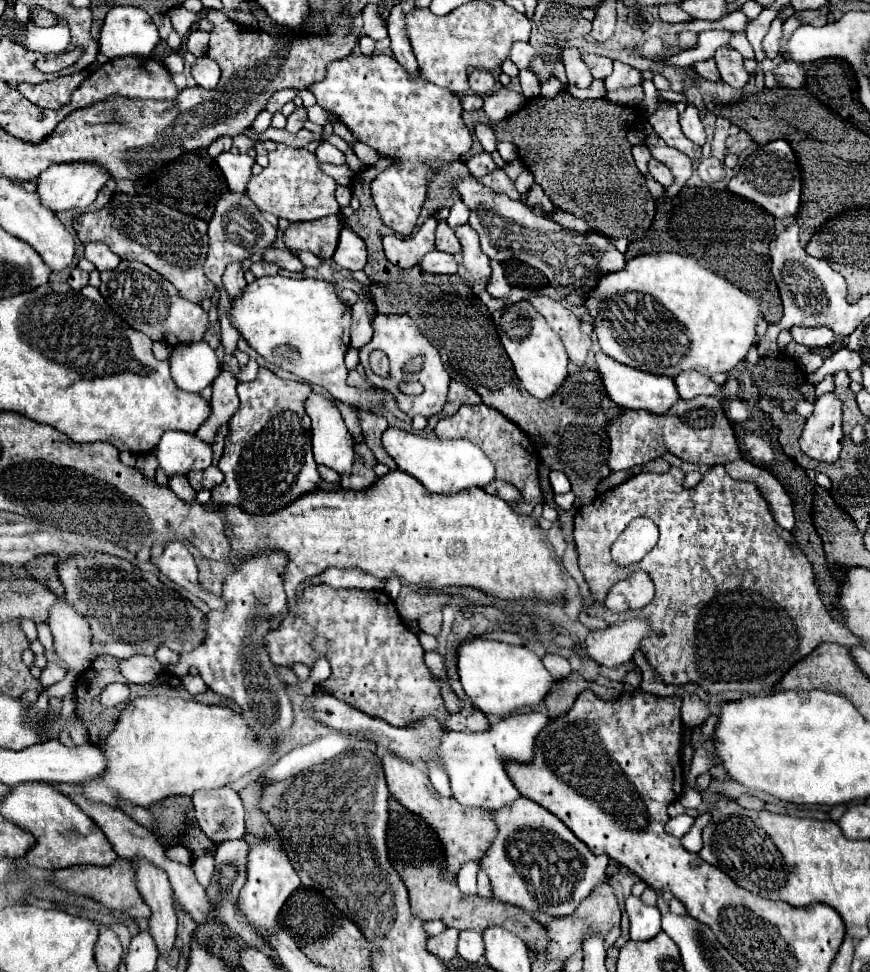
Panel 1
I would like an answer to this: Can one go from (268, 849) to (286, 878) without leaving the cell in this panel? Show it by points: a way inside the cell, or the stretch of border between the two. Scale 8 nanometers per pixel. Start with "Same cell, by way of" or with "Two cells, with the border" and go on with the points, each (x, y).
Same cell, by way of (282, 865)

